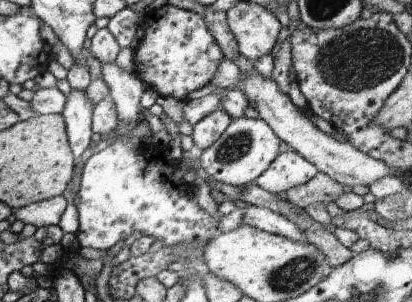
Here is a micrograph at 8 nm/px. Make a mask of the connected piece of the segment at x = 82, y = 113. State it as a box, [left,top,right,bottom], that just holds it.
[62,91,92,161]

